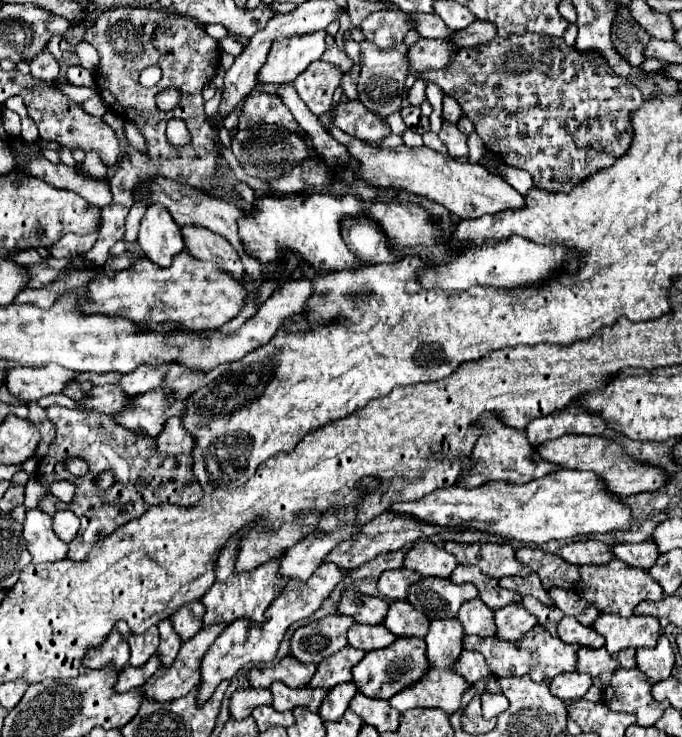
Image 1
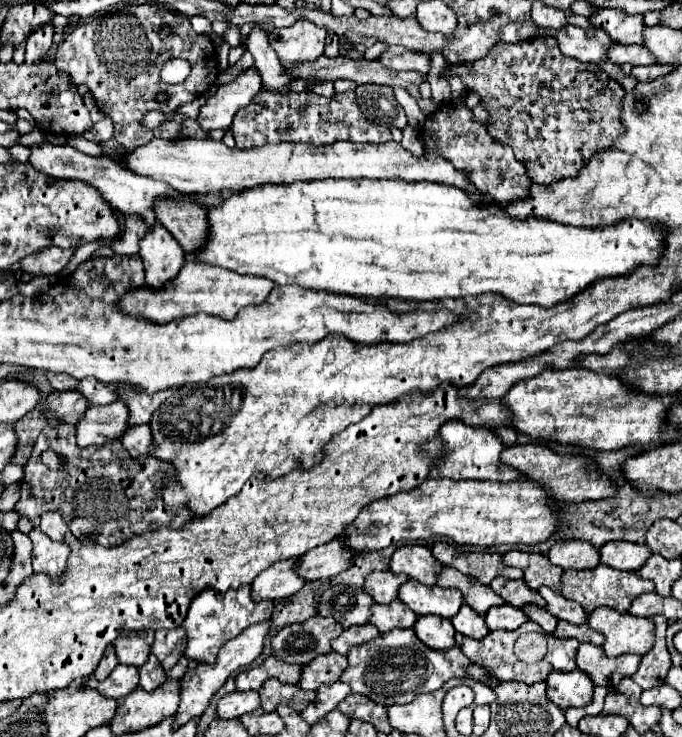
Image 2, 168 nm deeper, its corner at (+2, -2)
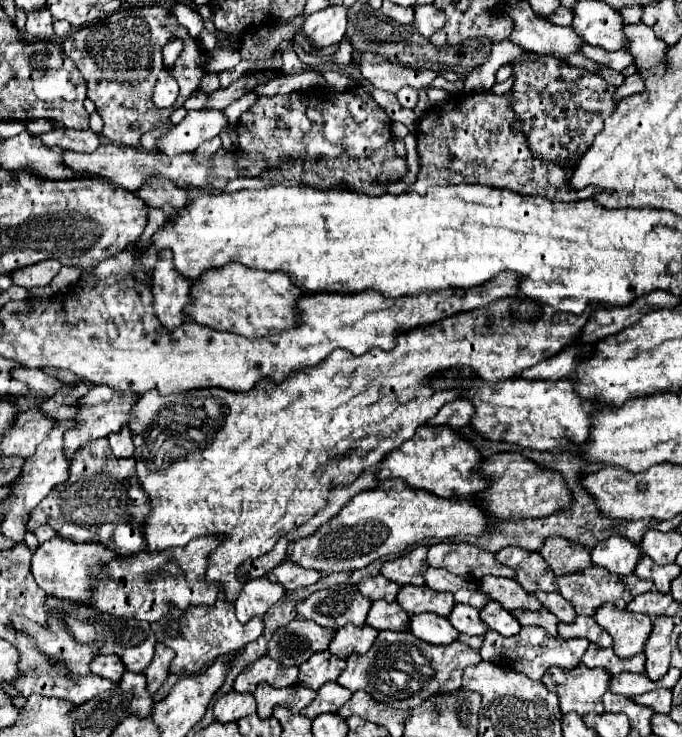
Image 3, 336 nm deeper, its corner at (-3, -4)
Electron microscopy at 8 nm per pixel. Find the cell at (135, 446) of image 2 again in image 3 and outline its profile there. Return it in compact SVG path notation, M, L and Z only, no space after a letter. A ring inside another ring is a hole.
M126 426L122 432L118 432L118 434L114 434L114 436L108 436L112 452L114 452L116 456L120 456L120 458L130 458L130 456L132 456L132 450L134 450L134 446L132 446L132 434L130 434L128 430L130 430L130 428Z

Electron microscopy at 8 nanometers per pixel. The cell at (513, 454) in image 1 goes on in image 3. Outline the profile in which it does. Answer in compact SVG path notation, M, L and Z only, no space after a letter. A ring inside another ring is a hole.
M422 426L410 440L406 440L406 444L394 448L384 456L384 460L376 468L376 478L380 482L386 478L402 478L410 486L416 486L440 498L462 498L462 496L466 498L486 488L488 480L484 480L474 472L474 468L480 466L480 462L482 462L480 452L474 448L472 442L464 440L456 430L442 426L438 428Z

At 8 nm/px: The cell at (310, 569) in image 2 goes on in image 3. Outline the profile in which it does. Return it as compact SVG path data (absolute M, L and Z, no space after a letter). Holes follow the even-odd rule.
M282 562L274 570L270 570L266 578L276 584L282 584L286 592L292 592L296 588L306 588L316 584L320 580L320 574L316 570L306 570L292 562Z

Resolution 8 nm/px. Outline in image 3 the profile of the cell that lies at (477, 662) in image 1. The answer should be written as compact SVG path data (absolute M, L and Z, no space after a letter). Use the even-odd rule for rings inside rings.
M382 630L366 654L354 652L346 658L346 668L338 676L338 684L350 692L366 690L374 700L394 708L416 708L434 694L458 690L464 668L478 662L482 662L478 650L462 644L460 640L454 640L448 646L436 646L418 640L412 632Z

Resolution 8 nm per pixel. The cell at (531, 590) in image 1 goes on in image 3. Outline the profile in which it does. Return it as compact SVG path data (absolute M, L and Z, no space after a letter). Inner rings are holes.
M484 576L478 582L478 588L490 598L502 604L502 608L506 608L508 612L516 610L516 608L526 608L526 610L538 610L542 608L542 604L528 592L524 592L524 588L512 580L512 578L498 578L498 576Z

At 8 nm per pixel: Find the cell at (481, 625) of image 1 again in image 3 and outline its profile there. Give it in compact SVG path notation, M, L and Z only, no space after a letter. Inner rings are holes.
M456 604L452 608L452 612L448 614L448 620L450 624L462 632L462 634L468 634L468 636L474 636L474 634L484 634L488 628L482 624L480 616L478 616L478 610L476 608L470 608L466 604Z

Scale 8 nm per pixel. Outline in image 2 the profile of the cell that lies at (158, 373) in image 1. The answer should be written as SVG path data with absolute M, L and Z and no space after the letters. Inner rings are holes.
M83 378L77 386L89 404L109 404L119 400L119 388L123 386L105 386L105 382L97 382L95 378Z

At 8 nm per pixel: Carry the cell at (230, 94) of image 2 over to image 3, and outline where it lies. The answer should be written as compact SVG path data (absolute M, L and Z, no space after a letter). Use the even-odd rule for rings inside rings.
M190 110L180 124L172 126L156 140L156 148L166 156L194 152L202 142L218 136L226 126L228 118L220 110Z

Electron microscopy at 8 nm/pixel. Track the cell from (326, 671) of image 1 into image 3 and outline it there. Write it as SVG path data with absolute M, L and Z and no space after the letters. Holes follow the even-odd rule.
M328 650L316 652L314 656L310 656L310 660L306 660L300 666L298 686L310 688L310 690L320 690L322 684L336 680L344 668L346 668L346 662L332 656Z

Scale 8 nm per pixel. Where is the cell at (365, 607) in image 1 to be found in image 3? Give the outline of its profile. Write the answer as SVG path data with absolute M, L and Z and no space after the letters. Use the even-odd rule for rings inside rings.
M340 586L340 588L324 588L296 604L296 614L314 620L326 628L342 628L348 622L362 626L366 622L366 614L370 610L370 600L364 598L356 586Z

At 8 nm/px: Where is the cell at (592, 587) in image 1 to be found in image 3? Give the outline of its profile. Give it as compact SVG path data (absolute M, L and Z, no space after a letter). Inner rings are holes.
M590 566L584 572L574 572L574 574L566 574L566 576L558 576L556 578L556 584L558 584L558 592L568 602L572 602L576 614L584 614L584 616L594 616L596 614L596 608L602 606L602 604L606 604L606 602L610 602L616 608L624 610L626 604L632 598L636 598L638 594L644 594L644 592L654 590L654 584L650 584L650 580L642 580L636 574L614 576L614 574L606 572L606 568L600 568L600 566Z

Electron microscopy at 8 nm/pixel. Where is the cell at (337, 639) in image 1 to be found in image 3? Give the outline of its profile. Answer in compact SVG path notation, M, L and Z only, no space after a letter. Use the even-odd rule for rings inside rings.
M294 618L290 624L274 632L268 644L268 654L284 666L300 666L314 652L328 650L332 636L332 628L318 626L304 618Z

